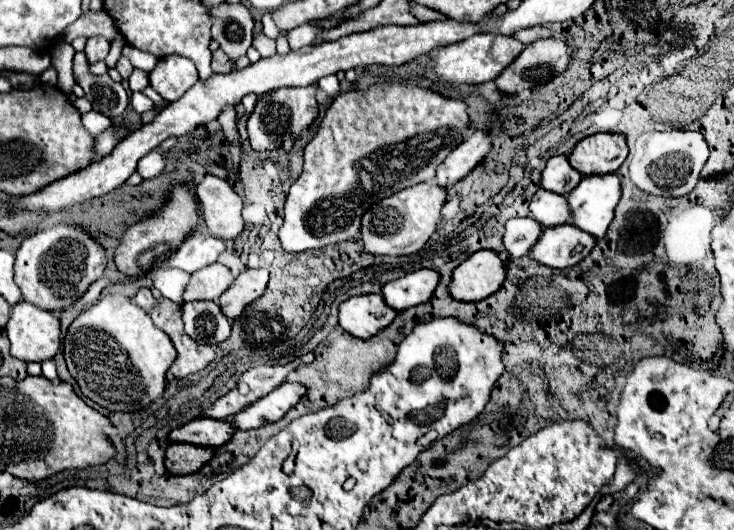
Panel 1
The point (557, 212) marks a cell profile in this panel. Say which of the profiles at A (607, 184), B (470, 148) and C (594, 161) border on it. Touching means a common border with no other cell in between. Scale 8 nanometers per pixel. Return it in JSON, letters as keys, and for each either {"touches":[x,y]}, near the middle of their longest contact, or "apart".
{"A":{"touches":[568,208]},"B":"apart","C":"apart"}

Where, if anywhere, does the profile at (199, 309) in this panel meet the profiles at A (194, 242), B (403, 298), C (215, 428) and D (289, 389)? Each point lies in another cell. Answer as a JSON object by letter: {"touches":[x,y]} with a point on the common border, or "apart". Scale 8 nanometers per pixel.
{"A":"apart","B":"apart","C":"apart","D":"apart"}

